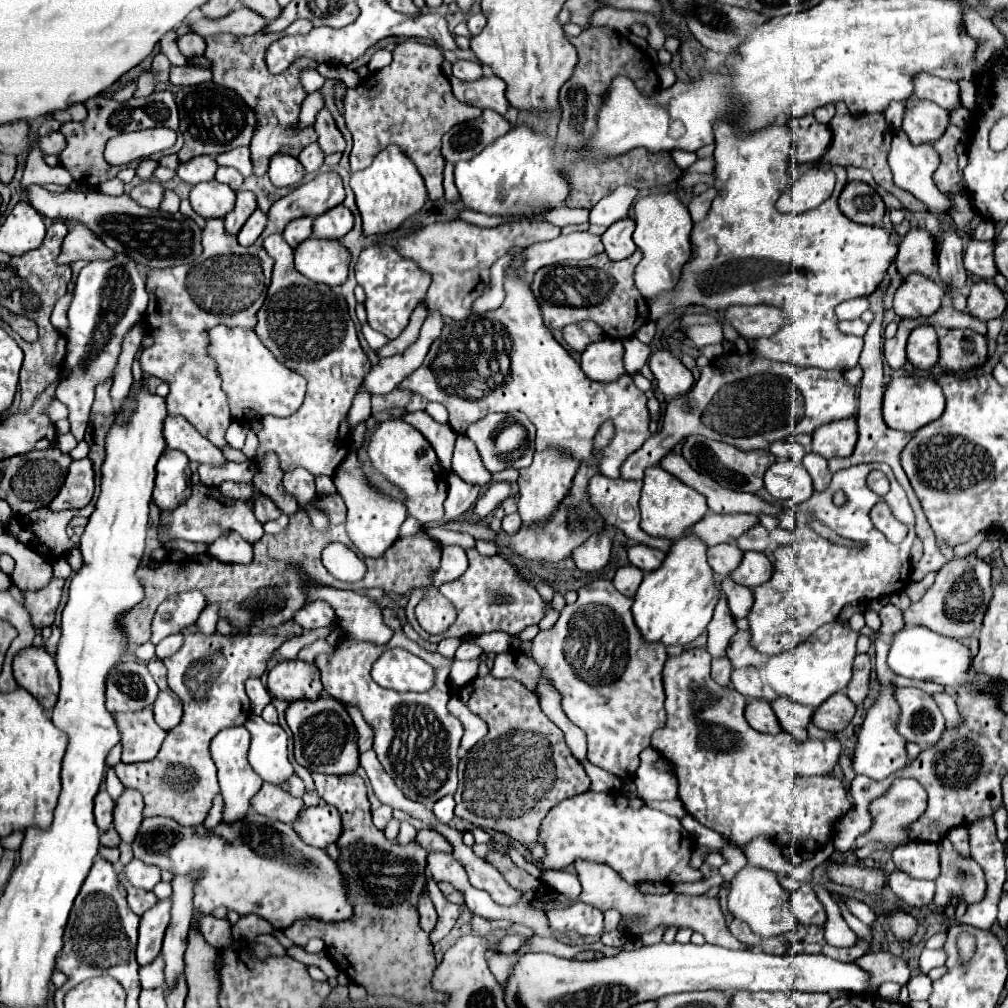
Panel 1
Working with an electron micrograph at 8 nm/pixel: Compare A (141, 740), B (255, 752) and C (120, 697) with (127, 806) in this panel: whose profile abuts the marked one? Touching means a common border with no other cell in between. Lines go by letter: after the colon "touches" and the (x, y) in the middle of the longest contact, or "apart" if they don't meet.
A: apart
B: apart
C: apart

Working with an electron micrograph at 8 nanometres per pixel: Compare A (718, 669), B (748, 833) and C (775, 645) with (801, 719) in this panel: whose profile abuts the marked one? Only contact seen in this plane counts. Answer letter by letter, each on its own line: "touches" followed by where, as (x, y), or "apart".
A: apart
B: touches (790, 735)
C: apart

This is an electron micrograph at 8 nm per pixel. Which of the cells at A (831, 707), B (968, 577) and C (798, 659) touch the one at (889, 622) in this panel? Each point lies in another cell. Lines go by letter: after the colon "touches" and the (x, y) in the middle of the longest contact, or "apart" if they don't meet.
A: apart
B: touches (903, 618)
C: apart

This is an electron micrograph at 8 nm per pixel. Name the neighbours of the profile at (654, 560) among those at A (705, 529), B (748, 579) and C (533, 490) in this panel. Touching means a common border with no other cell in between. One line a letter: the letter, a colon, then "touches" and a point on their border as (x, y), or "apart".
A: apart
B: apart
C: apart

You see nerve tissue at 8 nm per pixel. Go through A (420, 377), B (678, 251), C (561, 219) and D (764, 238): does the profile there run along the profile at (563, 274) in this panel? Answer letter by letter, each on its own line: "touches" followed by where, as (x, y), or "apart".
A: touches (538, 307)
B: touches (634, 274)
C: apart
D: touches (648, 310)

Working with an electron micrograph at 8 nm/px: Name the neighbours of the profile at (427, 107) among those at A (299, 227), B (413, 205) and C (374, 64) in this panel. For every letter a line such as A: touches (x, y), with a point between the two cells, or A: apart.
A: apart
B: touches (407, 156)
C: touches (384, 66)

